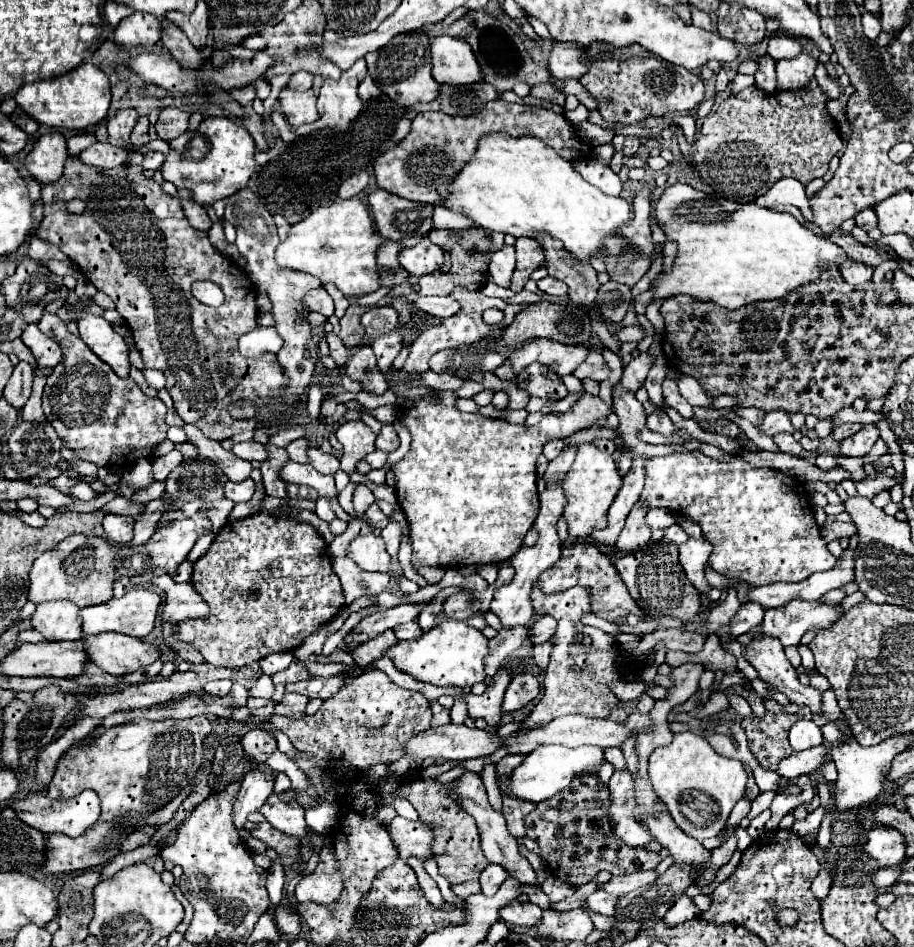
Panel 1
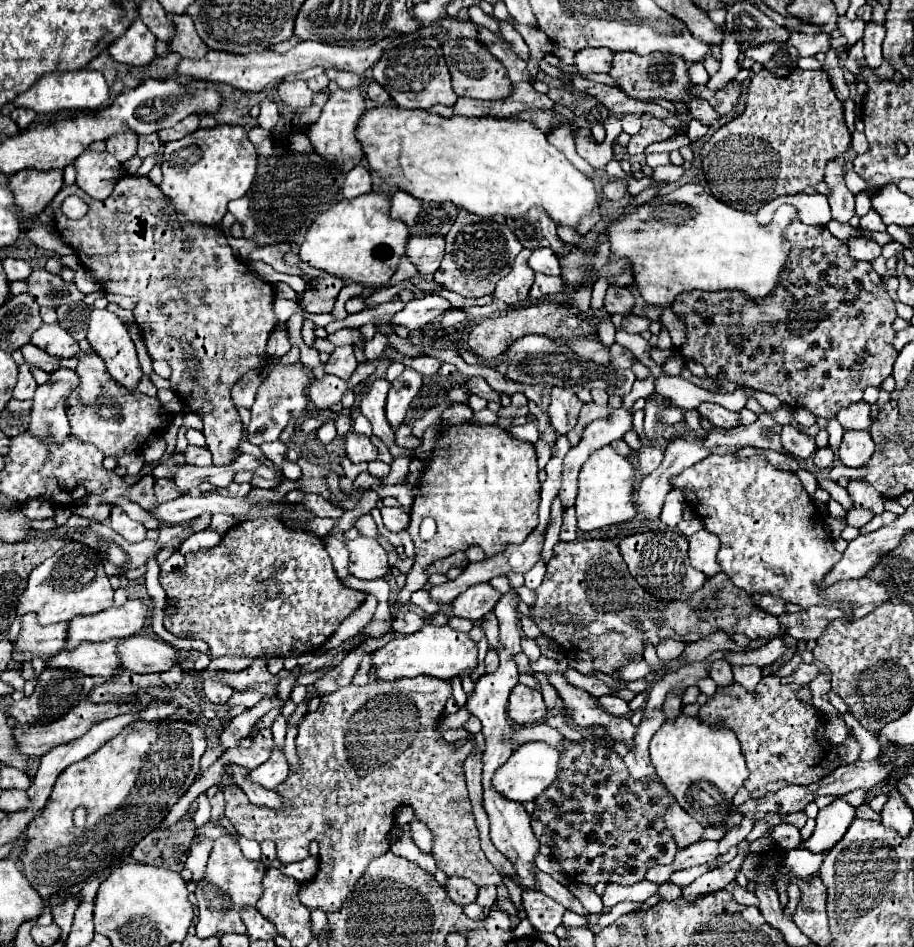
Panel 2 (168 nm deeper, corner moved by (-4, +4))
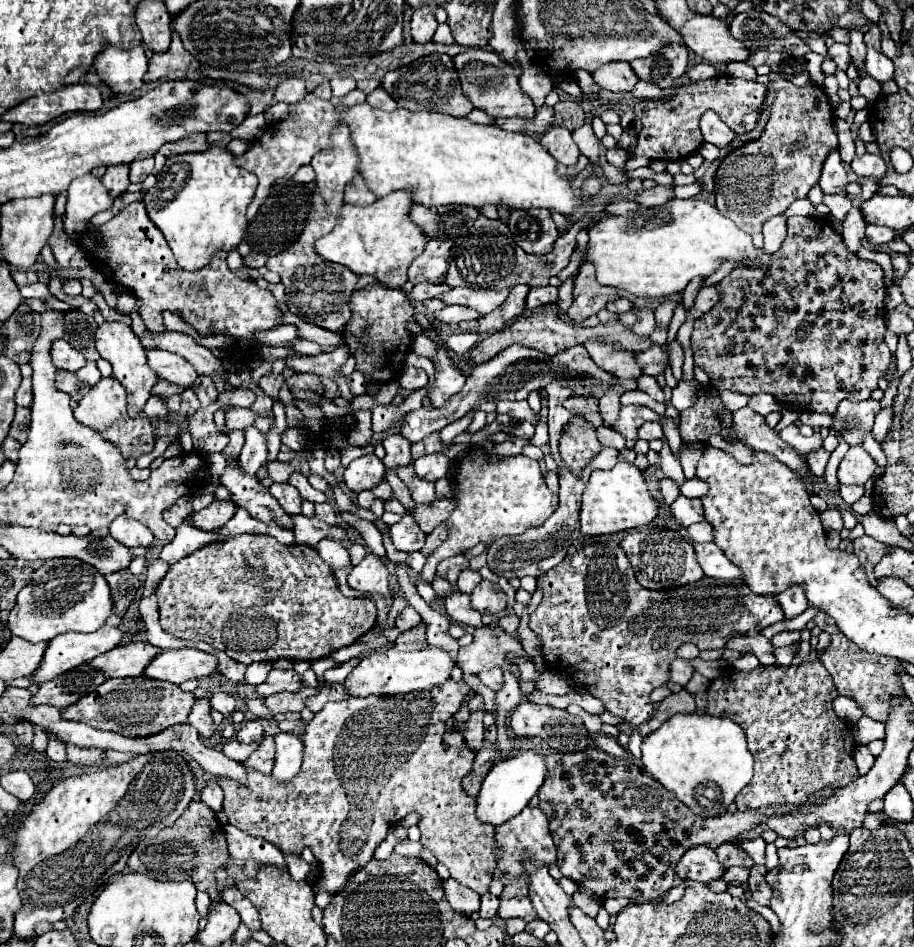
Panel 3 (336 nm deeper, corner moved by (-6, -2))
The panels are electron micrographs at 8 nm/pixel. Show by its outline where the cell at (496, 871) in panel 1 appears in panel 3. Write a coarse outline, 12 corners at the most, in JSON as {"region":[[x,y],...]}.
{"region":[[491,893],[481,895],[481,917],[495,917],[499,899]]}

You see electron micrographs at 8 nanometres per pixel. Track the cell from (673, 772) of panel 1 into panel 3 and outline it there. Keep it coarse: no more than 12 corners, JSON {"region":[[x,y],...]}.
{"region":[[667,719],[645,769],[695,815],[717,817],[753,777],[743,729]]}

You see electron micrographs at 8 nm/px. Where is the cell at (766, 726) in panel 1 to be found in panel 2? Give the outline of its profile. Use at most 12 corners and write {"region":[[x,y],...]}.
{"region":[[817,665],[717,687],[699,719],[735,731],[753,799],[817,783],[837,745],[799,701]]}

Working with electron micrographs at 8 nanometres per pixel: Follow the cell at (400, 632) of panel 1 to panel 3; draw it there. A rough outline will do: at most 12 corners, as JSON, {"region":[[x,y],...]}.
{"region":[[413,607],[397,617],[399,631],[409,631],[421,623],[421,617]]}

